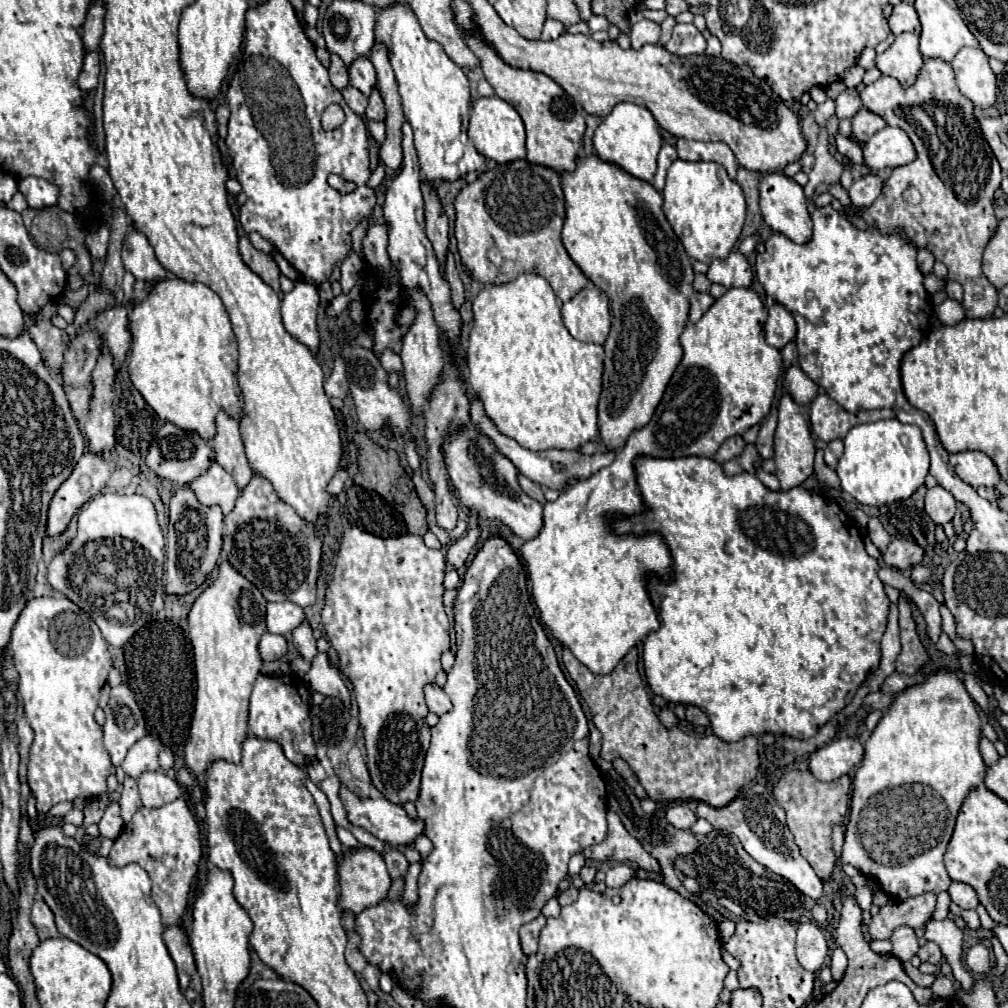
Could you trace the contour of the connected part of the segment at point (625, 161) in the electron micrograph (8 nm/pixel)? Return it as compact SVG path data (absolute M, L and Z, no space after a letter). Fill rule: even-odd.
M630 102L616 104L594 132L594 148L602 160L614 162L628 174L646 182L650 182L652 176L656 174L656 156L660 146L662 146L662 136L650 110Z

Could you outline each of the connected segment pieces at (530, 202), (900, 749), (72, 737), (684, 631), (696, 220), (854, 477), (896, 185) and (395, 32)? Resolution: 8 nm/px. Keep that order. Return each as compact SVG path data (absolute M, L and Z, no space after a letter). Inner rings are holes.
M516 160L508 164L498 164L494 170L484 172L476 182L462 188L454 202L456 208L456 240L462 264L468 268L474 280L482 284L506 284L512 282L518 274L534 272L546 278L554 290L554 294L568 302L576 292L580 292L588 278L576 266L576 262L568 256L560 232L564 224L564 194L560 186L560 176L556 170L532 164L528 160Z
M940 670L936 674L932 674L930 678L926 678L926 682L912 686L908 690L904 690L902 694L896 696L894 704L890 706L890 710L880 718L878 726L874 728L874 732L870 734L866 746L864 746L864 760L858 766L854 778L852 778L852 806L850 806L850 820L846 824L846 834L844 834L844 848L842 848L842 862L852 864L856 870L860 870L866 878L872 878L880 884L880 888L894 898L894 902L902 902L908 900L912 896L920 896L924 892L934 892L940 894L948 888L948 884L952 884L952 878L948 876L946 868L944 868L944 852L946 846L950 842L950 836L954 832L954 824L956 824L956 816L960 812L960 804L964 802L964 798L968 796L970 790L978 788L984 782L986 776L986 764L980 756L978 750L978 738L980 738L980 716L976 710L974 700L970 698L970 694L966 692L962 680L958 680L958 676L954 672L946 672Z
M66 596L30 598L14 624L10 652L18 670L18 696L22 698L26 720L34 730L28 764L28 786L36 796L36 808L50 810L54 804L74 800L76 796L100 796L106 792L106 778L108 774L114 774L114 766L102 744L102 728L94 720L98 692L104 686L108 672L112 670L108 644L102 638L98 626Z
M636 456L636 484L644 500L644 512L634 516L610 516L608 526L612 534L660 534L668 544L672 554L672 580L664 582L658 576L648 576L648 592L658 612L660 630L648 634L642 648L646 680L654 694L668 702L698 706L710 718L714 734L724 742L738 742L746 736L758 734L786 734L792 738L810 738L820 726L830 722L838 712L848 706L860 686L878 668L880 662L880 640L886 630L890 600L884 592L884 584L878 578L878 562L870 558L864 550L864 542L856 526L850 524L846 512L834 500L820 496L818 492L806 490L802 486L788 492L768 490L752 472L740 472L736 476L726 476L722 464L704 456L684 456L684 458L652 458ZM844 676L850 680L846 682Z
M674 160L672 166L668 168L668 176L666 176L666 186L662 190L664 196L664 214L670 222L670 226L674 228L676 236L680 238L680 242L684 244L684 250L690 258L700 260L710 264L714 258L724 258L732 252L742 226L744 226L744 218L746 218L746 202L744 202L744 194L742 188L728 178L726 170L716 164L716 162L688 162L688 160Z
M892 418L892 420L878 420L878 422L854 426L844 438L844 454L838 462L836 474L840 478L842 490L848 492L850 496L854 496L860 504L884 506L884 504L892 504L896 500L904 500L904 498L912 496L924 484L928 466L930 466L928 450L926 450L920 428L916 428L914 424L902 424L900 420Z
M926 60L914 86L902 88L898 80L882 76L864 88L860 98L864 108L884 118L886 124L904 128L918 152L912 164L892 170L878 200L860 216L878 232L900 230L916 248L932 244L934 248L928 250L946 264L948 278L964 288L966 318L990 318L998 292L982 272L982 252L998 228L992 198L1002 174L974 118L974 104L956 88L952 66Z
M396 2L380 8L376 18L376 44L388 48L388 58L398 80L406 120L414 130L420 170L428 184L438 180L458 180L470 172L484 172L486 158L476 152L468 140L468 110L470 86L460 66L456 66L438 42L424 36L412 8L406 2Z

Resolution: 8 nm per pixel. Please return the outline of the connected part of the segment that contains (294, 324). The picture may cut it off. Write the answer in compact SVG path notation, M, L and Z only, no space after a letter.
M306 282L296 284L294 290L282 300L282 318L286 330L314 354L320 346L320 336L316 330L318 304L320 298L316 286Z

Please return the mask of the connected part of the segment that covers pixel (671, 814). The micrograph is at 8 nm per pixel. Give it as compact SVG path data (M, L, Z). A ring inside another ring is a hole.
M672 804L672 806L666 810L666 820L668 820L674 828L688 830L688 828L694 824L696 814L694 814L686 804Z

